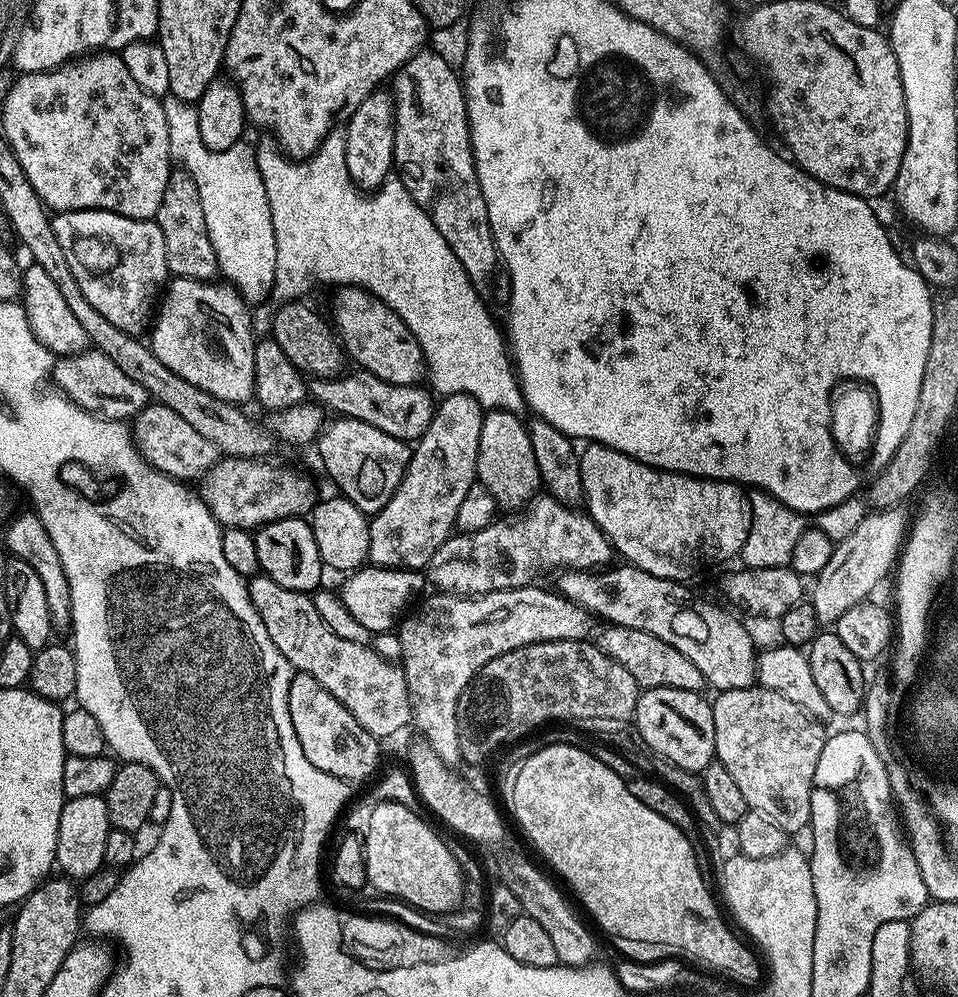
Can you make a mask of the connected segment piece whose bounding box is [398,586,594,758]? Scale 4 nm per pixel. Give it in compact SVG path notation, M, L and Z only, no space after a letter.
M513 586L503 589L499 595L485 594L486 599L480 604L452 604L452 620L448 620L448 600L442 600L432 594L432 604L419 605L416 617L399 625L400 640L399 663L404 670L404 681L410 706L412 707L412 724L441 757L457 755L458 752L458 706L460 696L466 686L494 658L506 654L515 648L541 644L551 640L582 640L588 627L594 622L590 613L581 606L561 596L556 590L547 592L544 588L519 588Z

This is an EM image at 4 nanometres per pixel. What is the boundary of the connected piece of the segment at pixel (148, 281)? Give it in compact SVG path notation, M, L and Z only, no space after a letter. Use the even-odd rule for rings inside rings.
M81 208L57 211L50 221L86 302L106 322L114 322L124 332L140 334L153 315L162 285L170 276L166 242L155 219L135 220L97 208Z

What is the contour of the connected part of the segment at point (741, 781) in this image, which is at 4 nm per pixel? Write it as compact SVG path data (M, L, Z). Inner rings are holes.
M769 688L726 690L717 697L711 701L715 759L730 770L751 811L774 818L785 834L805 831L812 818L814 770L826 739L823 727L790 698Z

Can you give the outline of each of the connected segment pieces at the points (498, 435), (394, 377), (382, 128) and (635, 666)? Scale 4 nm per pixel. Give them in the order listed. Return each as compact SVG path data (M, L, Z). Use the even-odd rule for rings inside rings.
M488 410L484 412L482 422L482 434L480 435L480 449L478 450L478 462L476 463L476 475L479 483L485 484L501 505L520 506L527 501L541 487L542 477L540 468L534 458L534 450L530 442L528 424L520 421L521 417L515 412L507 410Z
M344 286L337 292L340 293L336 296L336 326L334 322L334 328L338 333L338 339L343 351L347 355L349 352L360 363L357 365L363 371L374 374L386 382L391 384L419 385L422 381L420 379L423 376L425 379L426 376L426 363L424 354L420 349L420 343L414 338L414 334L410 334L406 322L402 322L402 318L398 318L398 314L394 314L394 310L390 310L390 306L386 306L377 296L364 291L363 288Z
M373 90L351 109L348 133L342 138L345 162L349 174L361 186L379 186L393 171L394 134L396 133L396 102L391 91ZM389 171L389 172L388 172Z
M608 624L594 636L594 642L607 656L624 664L626 670L634 674L634 682L638 682L641 689L677 688L700 692L705 687L702 670L698 670L698 666L694 666L694 662L690 662L690 658L686 658L682 650L670 646L670 642L662 642L662 638L654 638L654 634L646 634L642 630L634 630L621 624Z

